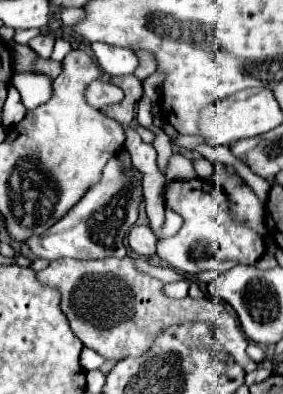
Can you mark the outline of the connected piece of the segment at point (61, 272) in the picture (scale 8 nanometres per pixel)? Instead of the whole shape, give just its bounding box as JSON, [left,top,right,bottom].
[37,257,257,373]

